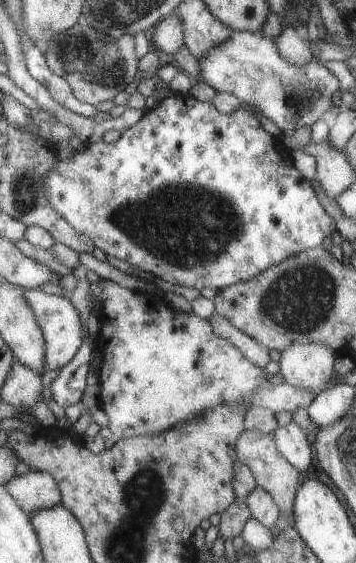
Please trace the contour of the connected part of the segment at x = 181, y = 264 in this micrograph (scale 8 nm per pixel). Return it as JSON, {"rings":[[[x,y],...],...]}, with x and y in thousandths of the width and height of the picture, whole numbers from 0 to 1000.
{"rings":[[[503,163],[480,165],[452,181],[424,185],[407,204],[374,226],[348,233],[323,254],[267,252],[233,272],[213,270],[188,282],[169,282],[118,318],[121,343],[143,368],[154,368],[154,375],[166,375],[222,414],[256,425],[272,442],[292,446],[301,455],[346,460],[374,474],[430,485],[438,494],[503,510],[542,510],[556,515],[593,510],[621,515],[643,506],[711,496],[716,488],[739,485],[744,478],[806,460],[817,451],[902,437],[913,423],[949,410],[941,389],[913,375],[902,357],[890,353],[890,343],[879,329],[871,329],[868,318],[857,318],[829,297],[820,266],[806,263],[784,243],[756,238],[699,194],[671,190],[666,197],[649,197],[638,204],[615,201],[593,181],[565,181]]]}

